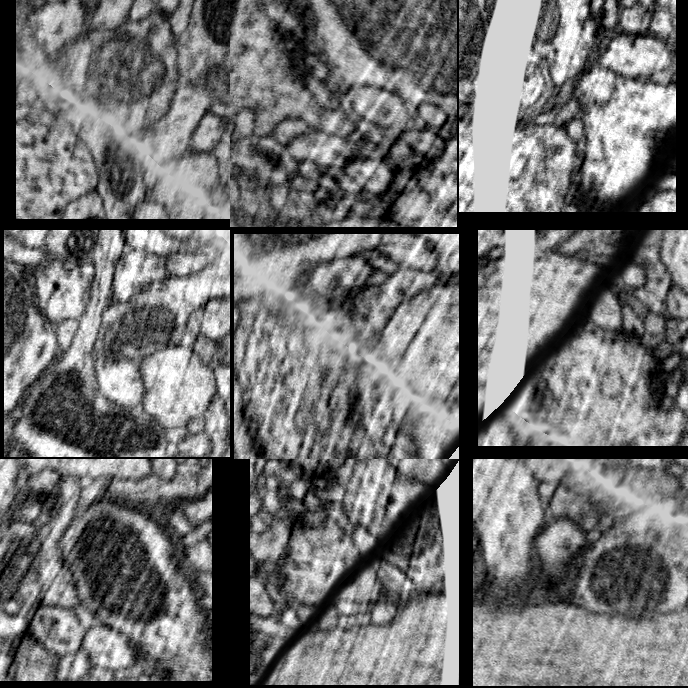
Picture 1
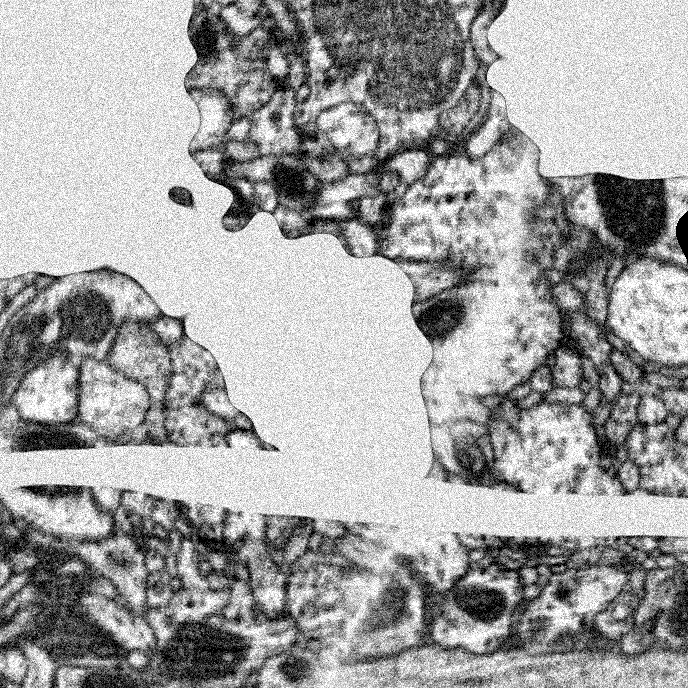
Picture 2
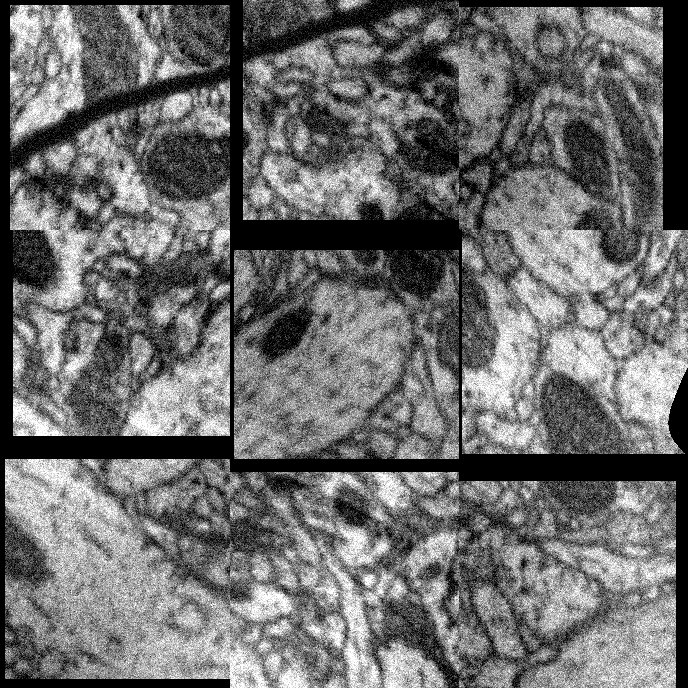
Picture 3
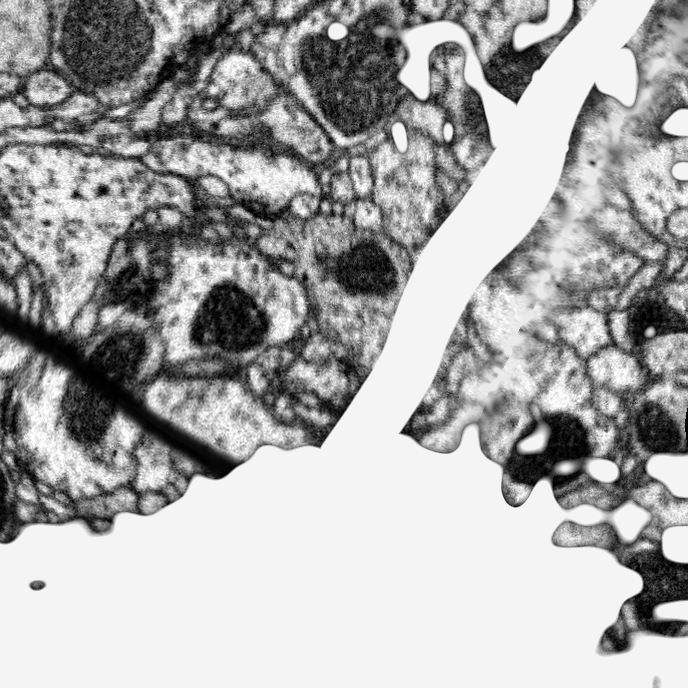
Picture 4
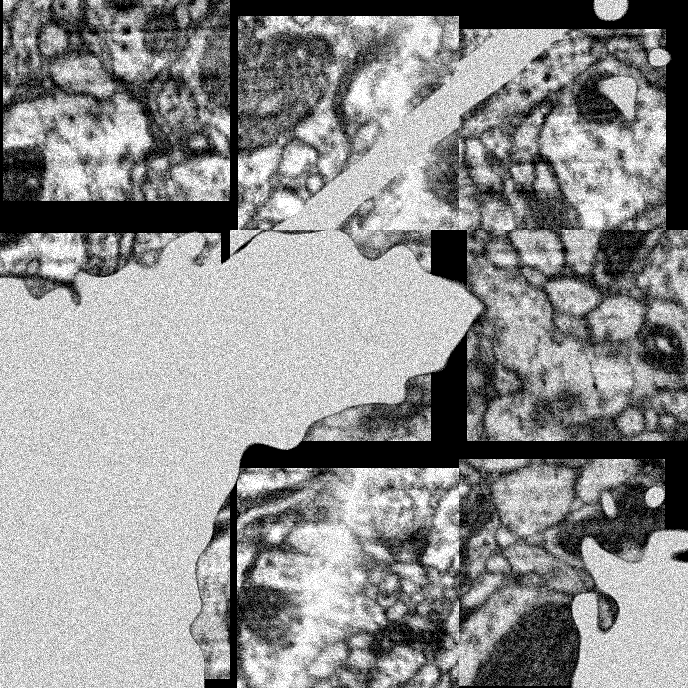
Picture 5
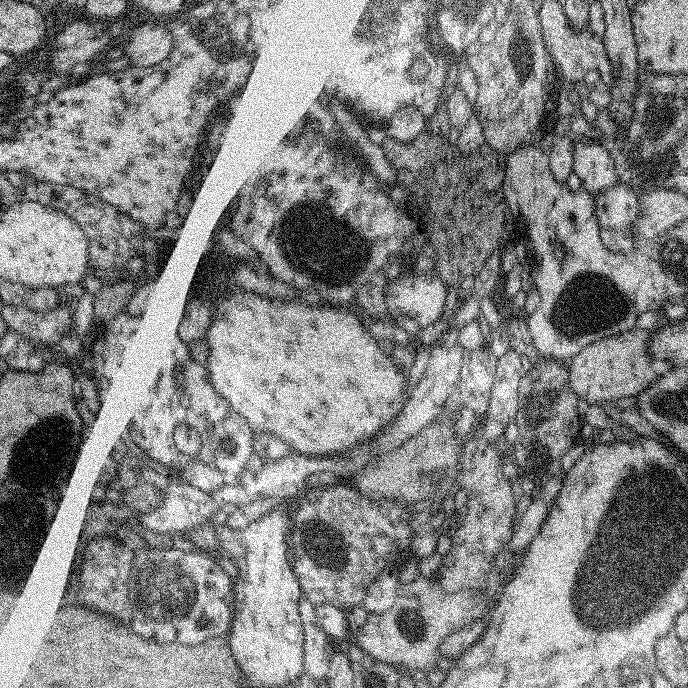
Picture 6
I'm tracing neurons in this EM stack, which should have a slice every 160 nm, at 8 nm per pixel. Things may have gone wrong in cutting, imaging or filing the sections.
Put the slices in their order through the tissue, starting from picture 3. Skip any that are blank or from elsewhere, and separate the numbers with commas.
3, 4, 6, 5, 1, 2

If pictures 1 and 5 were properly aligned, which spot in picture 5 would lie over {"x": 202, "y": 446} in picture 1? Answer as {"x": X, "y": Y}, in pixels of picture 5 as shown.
{"x": 482, "y": 553}

